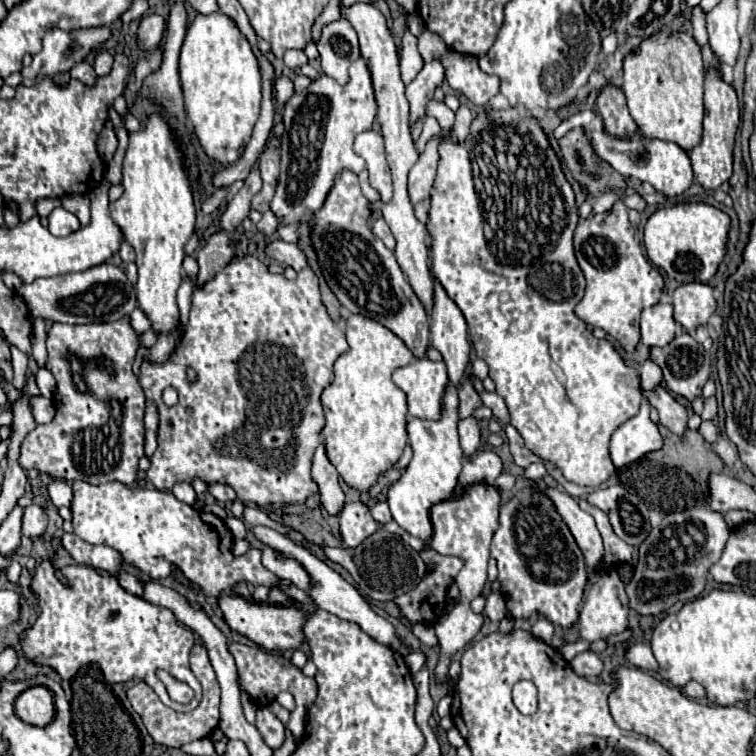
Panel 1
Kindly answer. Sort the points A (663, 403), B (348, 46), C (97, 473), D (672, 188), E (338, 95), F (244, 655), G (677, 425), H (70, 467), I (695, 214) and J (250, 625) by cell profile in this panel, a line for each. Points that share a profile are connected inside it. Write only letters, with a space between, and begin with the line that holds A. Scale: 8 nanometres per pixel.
A G
B
C H
D
E
F
I
J

